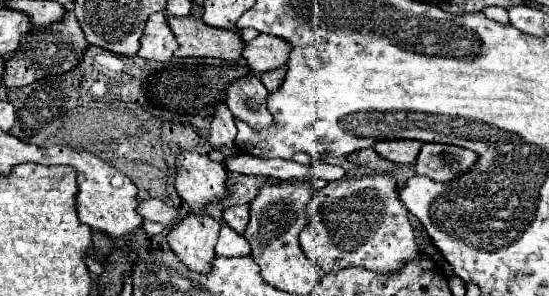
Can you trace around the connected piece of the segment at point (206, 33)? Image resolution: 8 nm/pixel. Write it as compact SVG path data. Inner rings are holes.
M168 16L168 24L178 42L174 56L210 56L230 62L238 62L242 58L244 42L236 30L218 30L194 16Z

